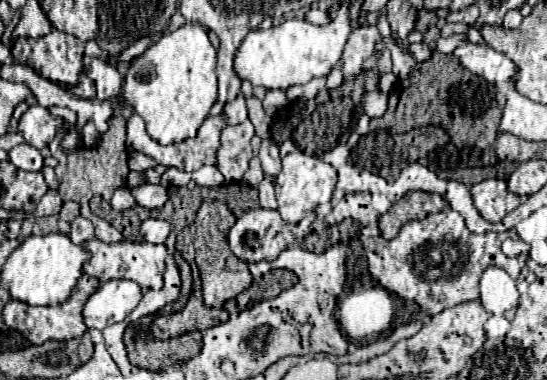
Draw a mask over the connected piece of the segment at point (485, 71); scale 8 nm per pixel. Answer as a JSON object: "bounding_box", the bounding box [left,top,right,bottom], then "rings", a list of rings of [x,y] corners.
{"bounding_box":[454,44,518,84],"rings":[[[466,44],[462,48],[456,48],[454,56],[472,74],[476,74],[476,76],[480,76],[492,84],[512,82],[512,78],[518,72],[518,66],[510,58],[506,58],[504,54],[496,52],[490,46]]]}

